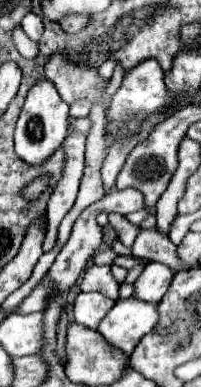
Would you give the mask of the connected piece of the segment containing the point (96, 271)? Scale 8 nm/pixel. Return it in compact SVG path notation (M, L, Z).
M90 266L86 272L84 272L84 278L80 282L80 288L82 292L102 292L104 296L116 300L118 298L118 288L120 284L112 278L112 272L110 272L110 266Z

